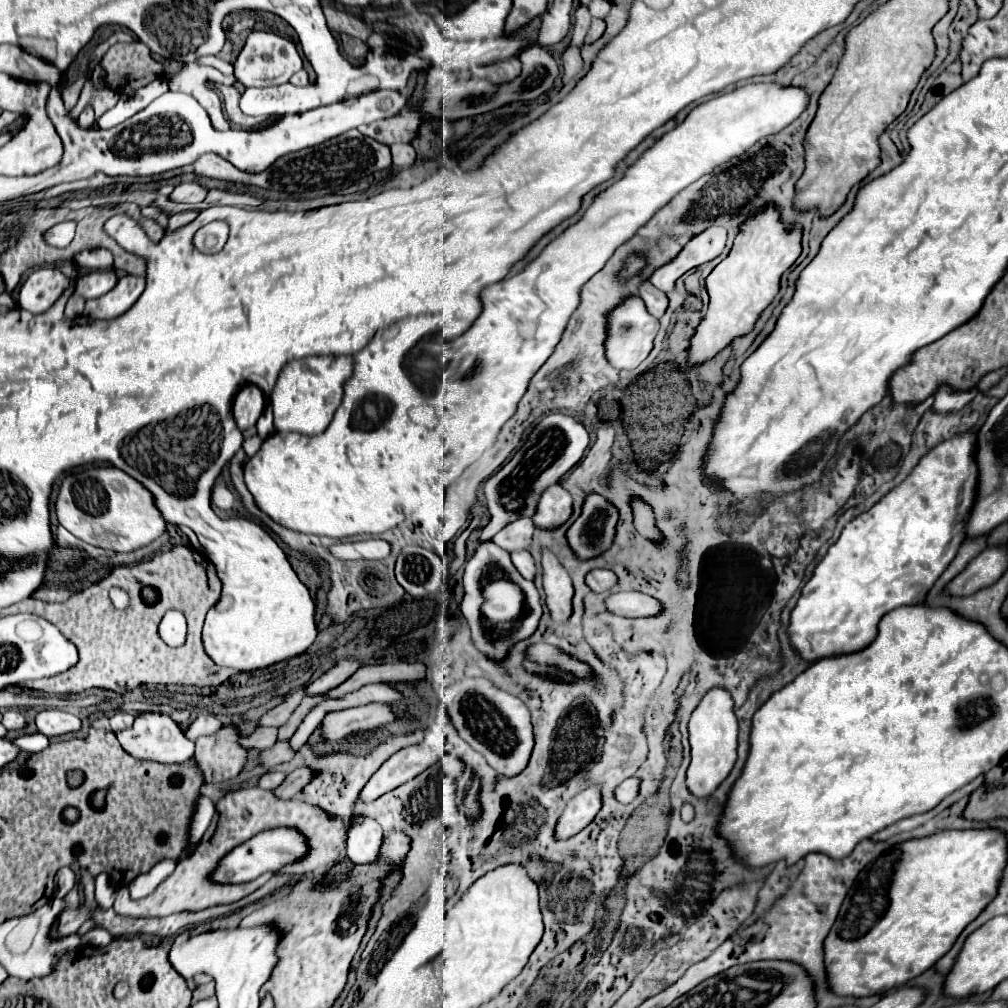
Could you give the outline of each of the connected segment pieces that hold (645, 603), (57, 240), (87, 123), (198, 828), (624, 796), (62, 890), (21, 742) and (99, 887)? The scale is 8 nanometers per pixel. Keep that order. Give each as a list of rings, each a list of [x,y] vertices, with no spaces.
[[[615,592],[605,600],[605,606],[611,614],[623,618],[639,618],[639,616],[655,616],[661,612],[661,604],[641,592]]]
[[[61,222],[47,232],[47,242],[52,246],[67,248],[75,238],[75,228],[77,228],[75,222]]]
[[[85,108],[81,112],[81,116],[77,118],[77,126],[83,128],[83,130],[89,130],[95,126],[95,114],[93,114],[93,108]]]
[[[201,796],[199,802],[197,802],[193,820],[191,820],[191,834],[189,834],[189,844],[191,844],[191,846],[197,846],[197,842],[203,838],[207,826],[211,824],[213,814],[215,814],[215,806],[213,806],[211,798]]]
[[[627,778],[625,782],[621,782],[615,788],[615,798],[623,804],[629,804],[637,796],[637,790],[639,790],[639,780],[637,778]]]
[[[61,868],[57,872],[57,896],[63,898],[75,884],[75,874],[71,872],[71,868]]]
[[[31,734],[31,736],[19,736],[17,740],[13,740],[21,750],[27,752],[41,752],[49,746],[49,740],[43,734]]]
[[[105,872],[95,878],[95,898],[101,908],[111,908],[117,898],[117,892],[109,884],[109,874],[105,874]]]

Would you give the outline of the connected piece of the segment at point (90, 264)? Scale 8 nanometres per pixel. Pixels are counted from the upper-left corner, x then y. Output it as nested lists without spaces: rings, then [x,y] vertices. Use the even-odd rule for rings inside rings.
[[[105,248],[97,250],[81,250],[75,254],[75,264],[87,270],[111,270],[113,268],[113,254]]]

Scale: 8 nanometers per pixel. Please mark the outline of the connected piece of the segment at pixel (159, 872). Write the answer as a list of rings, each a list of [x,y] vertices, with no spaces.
[[[163,860],[159,864],[155,864],[151,870],[140,874],[131,882],[130,896],[133,900],[137,898],[145,898],[147,894],[151,894],[163,880],[173,874],[177,866],[177,860]]]

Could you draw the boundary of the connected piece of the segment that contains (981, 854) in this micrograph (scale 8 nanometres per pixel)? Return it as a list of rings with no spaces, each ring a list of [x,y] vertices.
[[[999,828],[941,830],[939,834],[905,840],[885,850],[873,864],[859,872],[825,940],[825,966],[833,992],[861,998],[889,992],[921,976],[951,950],[959,934],[995,898],[1005,864],[1007,834]]]

